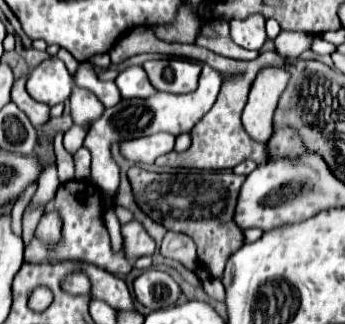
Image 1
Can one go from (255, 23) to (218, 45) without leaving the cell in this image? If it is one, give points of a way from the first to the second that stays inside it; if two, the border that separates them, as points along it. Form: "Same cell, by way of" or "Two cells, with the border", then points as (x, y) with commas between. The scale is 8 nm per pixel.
Two cells, with the border (228, 33), (229, 36), (231, 36), (232, 41), (234, 41), (236, 45), (240, 45), (240, 47), (243, 47), (247, 50), (259, 51)

